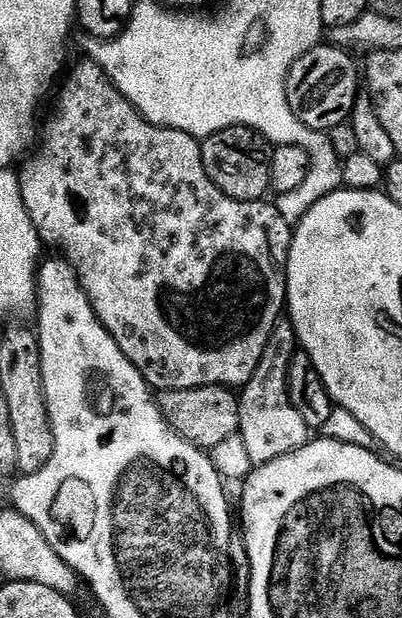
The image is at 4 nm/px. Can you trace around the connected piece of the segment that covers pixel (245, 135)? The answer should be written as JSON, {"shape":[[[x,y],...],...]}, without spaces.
{"shape":[[[233,126],[202,141],[205,174],[222,192],[234,200],[263,200],[271,192],[272,145],[259,132]]]}

